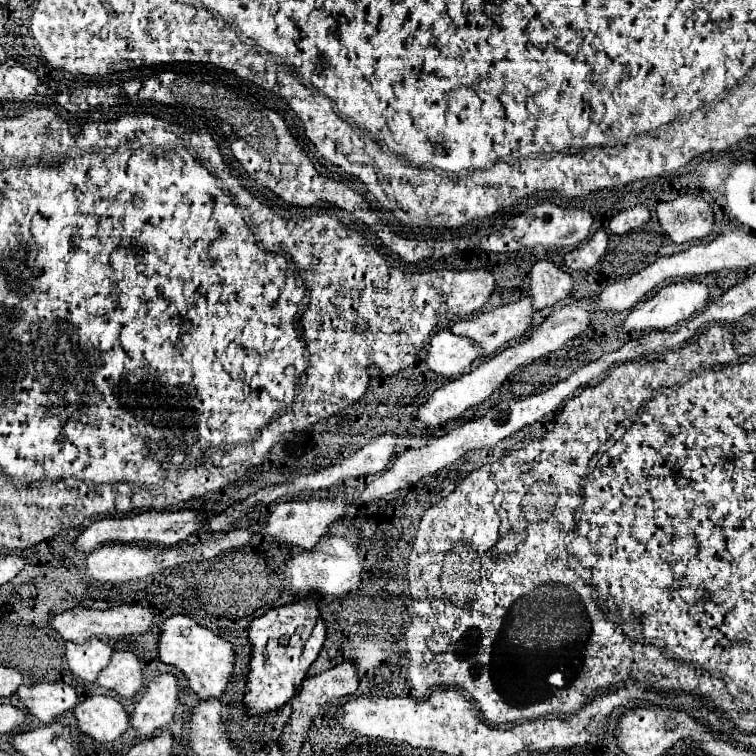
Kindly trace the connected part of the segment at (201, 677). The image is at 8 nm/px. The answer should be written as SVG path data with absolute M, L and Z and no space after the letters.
M171 616L161 624L159 660L177 666L189 680L191 690L203 698L219 698L231 682L235 668L235 646L187 616Z

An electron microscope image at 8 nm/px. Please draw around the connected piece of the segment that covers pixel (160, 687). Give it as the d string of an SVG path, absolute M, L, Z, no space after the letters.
M161 674L153 678L131 714L131 726L145 736L165 728L173 720L179 706L177 692L179 680L175 674Z

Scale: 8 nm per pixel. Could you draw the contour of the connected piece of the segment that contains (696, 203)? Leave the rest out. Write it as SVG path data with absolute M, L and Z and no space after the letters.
M679 196L673 202L657 204L657 220L659 220L663 232L669 234L669 238L673 242L683 244L683 242L693 242L693 240L705 240L715 226L715 212L699 196Z

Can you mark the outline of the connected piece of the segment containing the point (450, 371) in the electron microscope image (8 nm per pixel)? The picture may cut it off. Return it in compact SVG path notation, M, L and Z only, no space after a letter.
M449 328L433 336L427 350L427 368L443 376L459 376L481 358L481 348L465 336L453 334Z

